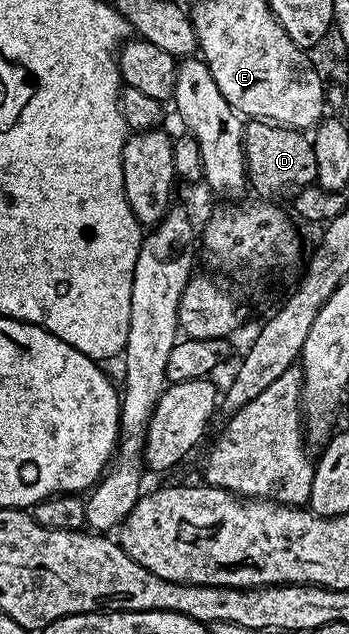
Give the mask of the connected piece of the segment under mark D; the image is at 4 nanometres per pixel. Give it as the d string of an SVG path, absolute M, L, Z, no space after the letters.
M250 120L243 125L242 128L242 147L246 153L246 173L248 175L248 186L252 191L255 190L255 195L261 196L263 199L270 200L275 196L273 194L278 194L281 190L286 190L289 186L294 186L293 188L301 188L303 186L311 185L316 179L316 156L314 155L314 148L311 139L307 137L303 131L300 130L290 130L287 126L275 126L272 122L264 122L261 120Z

